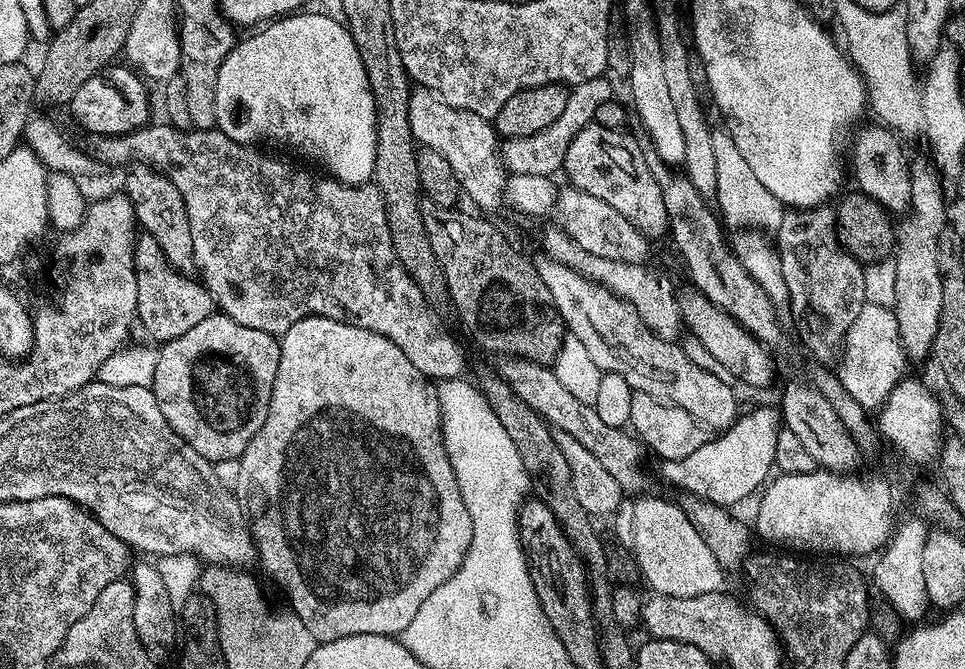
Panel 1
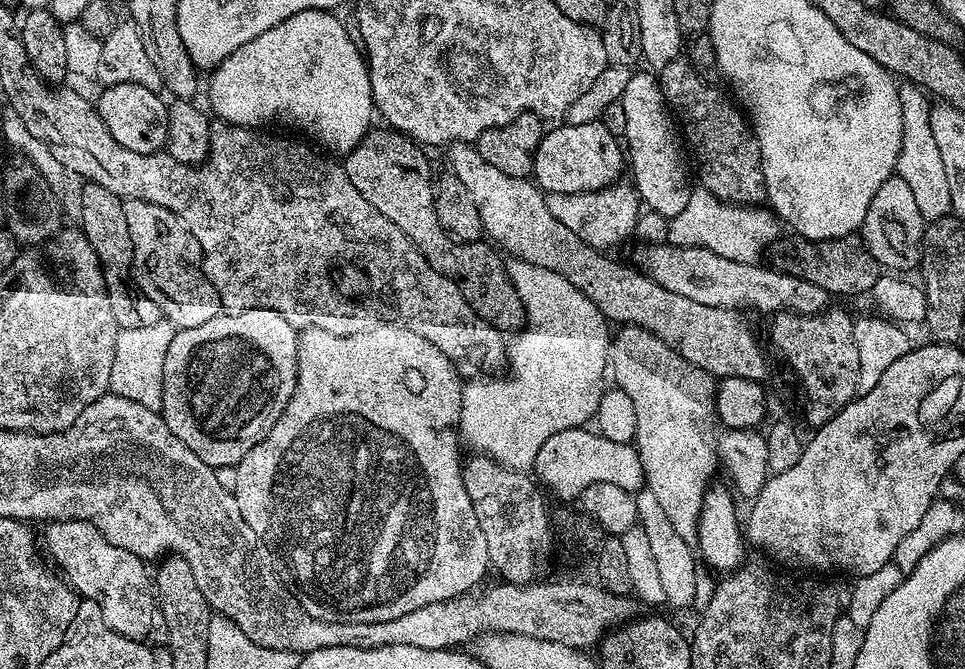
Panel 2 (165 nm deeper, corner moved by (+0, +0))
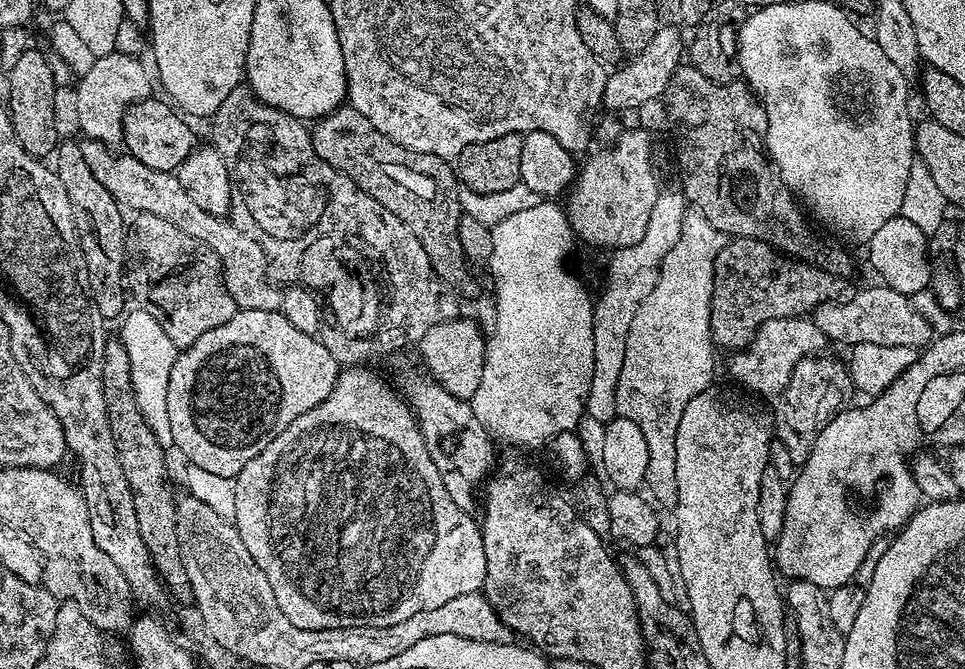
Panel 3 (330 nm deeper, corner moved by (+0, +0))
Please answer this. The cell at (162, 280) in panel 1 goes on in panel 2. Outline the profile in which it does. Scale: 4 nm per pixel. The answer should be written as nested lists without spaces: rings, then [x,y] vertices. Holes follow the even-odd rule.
[[[85,183],[83,187],[78,224],[90,246],[94,246],[94,254],[98,254],[100,259],[106,290],[110,294],[110,307],[114,309],[114,318],[120,323],[121,329],[154,326],[154,322],[162,319],[158,302],[150,302],[150,298],[141,296],[130,283],[132,243],[130,230],[126,230],[124,201],[110,190],[106,190],[106,186]]]

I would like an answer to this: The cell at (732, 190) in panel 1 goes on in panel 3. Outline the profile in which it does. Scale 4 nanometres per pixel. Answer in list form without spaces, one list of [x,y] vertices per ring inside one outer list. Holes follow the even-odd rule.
[[[685,211],[682,234],[678,242],[674,242],[670,254],[666,254],[658,274],[658,282],[654,282],[654,290],[650,290],[650,294],[646,294],[646,298],[638,306],[638,314],[634,314],[634,322],[630,322],[626,338],[626,362],[622,362],[622,374],[618,377],[616,415],[630,418],[638,422],[638,426],[642,426],[642,434],[646,437],[646,446],[650,450],[650,462],[646,462],[644,479],[646,492],[661,509],[675,509],[678,502],[678,474],[674,470],[674,438],[678,434],[678,421],[682,419],[682,410],[686,410],[690,398],[702,394],[702,390],[711,388],[714,384],[712,371],[716,368],[716,356],[712,353],[714,341],[710,326],[712,279],[714,262],[725,243],[724,233],[714,230],[714,226],[706,222],[701,212]]]

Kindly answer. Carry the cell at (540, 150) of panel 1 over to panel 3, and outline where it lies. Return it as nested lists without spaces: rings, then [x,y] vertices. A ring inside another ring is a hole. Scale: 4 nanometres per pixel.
[[[667,26],[657,28],[646,50],[642,50],[627,62],[621,63],[615,70],[608,72],[603,107],[613,108],[613,113],[619,114],[627,108],[643,109],[643,104],[648,104],[651,100],[659,101],[664,91],[668,89],[674,70],[680,67],[685,52],[686,40],[685,37],[684,40],[680,37],[678,29],[667,28]]]

